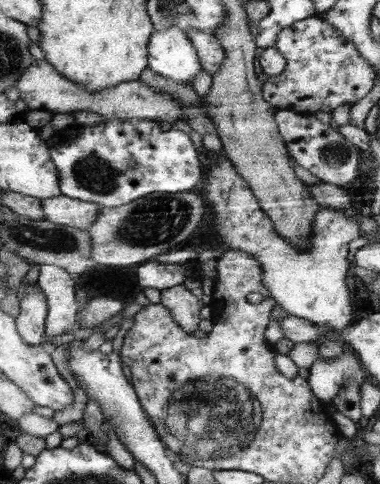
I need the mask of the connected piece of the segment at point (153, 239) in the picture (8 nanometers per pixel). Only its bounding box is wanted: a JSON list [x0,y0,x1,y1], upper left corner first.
[87,191,205,266]

